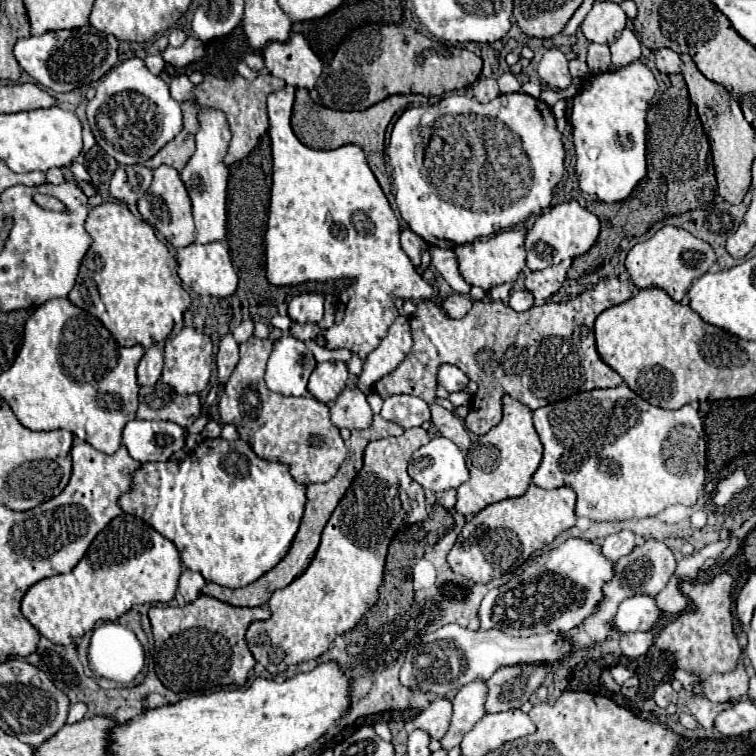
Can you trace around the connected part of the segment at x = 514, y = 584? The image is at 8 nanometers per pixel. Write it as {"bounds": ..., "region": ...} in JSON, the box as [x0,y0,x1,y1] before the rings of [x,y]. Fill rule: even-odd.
{"bounds":[480,538,614,636],"region":[[[568,538],[550,552],[538,552],[506,584],[502,584],[500,588],[492,588],[480,604],[480,626],[482,630],[498,628],[512,636],[534,636],[544,634],[548,630],[568,632],[580,626],[586,618],[590,618],[596,612],[596,606],[604,600],[602,588],[612,578],[614,578],[614,562],[608,562],[608,558],[600,554],[600,544],[584,538]]]}

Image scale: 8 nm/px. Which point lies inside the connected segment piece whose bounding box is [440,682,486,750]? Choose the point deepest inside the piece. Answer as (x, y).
(468, 704)

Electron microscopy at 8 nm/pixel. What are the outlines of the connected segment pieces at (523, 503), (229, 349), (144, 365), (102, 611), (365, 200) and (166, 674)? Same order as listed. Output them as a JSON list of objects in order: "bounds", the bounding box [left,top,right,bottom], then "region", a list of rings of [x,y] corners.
[{"bounds":[448,484,576,584],"region":[[[530,484],[524,496],[486,506],[482,512],[468,518],[458,534],[458,540],[448,554],[450,568],[474,582],[486,584],[492,578],[522,566],[534,550],[550,544],[558,534],[574,526],[574,502],[576,494],[572,488],[542,490],[536,484]]]},{"bounds":[216,332,238,384],"region":[[[228,332],[220,344],[218,344],[218,354],[216,354],[216,366],[218,366],[218,378],[220,384],[224,384],[228,380],[228,376],[232,374],[232,370],[238,364],[238,344],[234,340],[234,336]]]},{"bounds":[138,346,164,386],"region":[[[150,346],[138,364],[138,384],[152,386],[158,382],[164,366],[164,354],[158,346]]]},{"bounds":[22,514,182,646],"region":[[[120,514],[94,538],[94,542],[90,544],[90,552],[84,554],[84,558],[72,572],[44,578],[26,592],[26,596],[22,598],[22,614],[42,636],[56,644],[68,646],[74,642],[74,638],[82,638],[86,632],[90,632],[98,620],[118,620],[136,604],[170,602],[178,590],[180,574],[182,560],[178,548],[140,518]]]},{"bounds":[266,86,440,360],"region":[[[286,86],[268,96],[268,116],[272,138],[272,186],[270,188],[270,208],[266,222],[266,278],[274,286],[298,285],[302,282],[324,282],[336,278],[356,278],[348,292],[340,296],[336,308],[334,326],[328,330],[318,330],[317,324],[296,324],[292,334],[306,343],[324,335],[328,348],[348,348],[358,354],[362,360],[380,344],[386,336],[390,324],[396,320],[396,298],[408,300],[428,300],[440,304],[438,288],[424,280],[410,258],[400,246],[400,226],[394,210],[390,208],[388,198],[384,196],[378,180],[374,178],[362,148],[354,144],[340,146],[336,150],[312,150],[304,146],[290,128],[290,114],[294,104],[294,88]]]},{"bounds":[148,596,270,694],"region":[[[200,596],[196,602],[186,604],[184,608],[178,606],[154,606],[148,612],[154,632],[154,660],[156,660],[156,674],[162,680],[166,688],[172,692],[184,692],[184,694],[208,694],[218,690],[220,686],[244,686],[248,680],[248,672],[254,668],[256,660],[252,652],[246,646],[246,630],[254,620],[268,620],[270,610],[268,606],[260,608],[236,608],[230,604],[224,604],[210,596]]]}]

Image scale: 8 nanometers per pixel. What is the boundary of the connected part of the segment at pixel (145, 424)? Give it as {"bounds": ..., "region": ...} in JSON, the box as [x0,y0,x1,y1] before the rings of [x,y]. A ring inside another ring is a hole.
{"bounds":[124,420,186,462],"region":[[[132,420],[124,428],[124,446],[136,462],[168,460],[184,448],[186,432],[174,422]]]}

